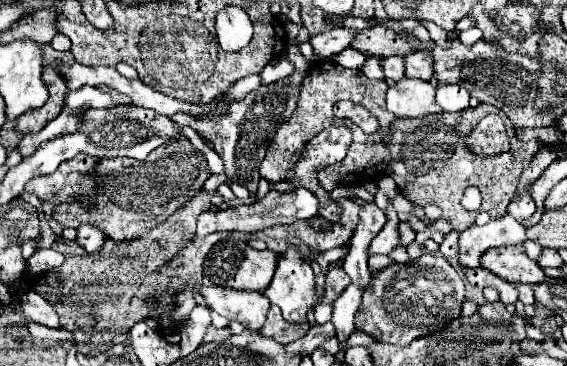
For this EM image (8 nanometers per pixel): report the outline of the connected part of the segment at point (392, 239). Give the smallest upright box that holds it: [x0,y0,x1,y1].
[369,200,399,256]

